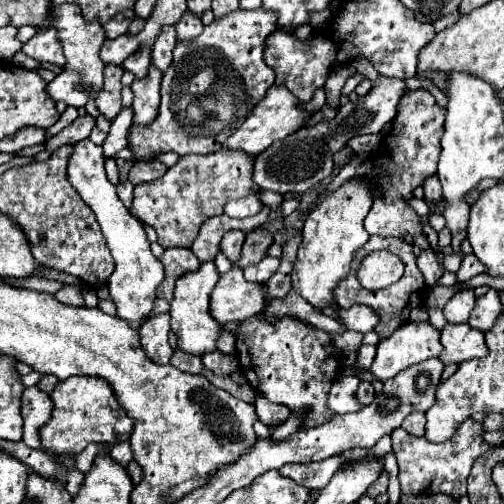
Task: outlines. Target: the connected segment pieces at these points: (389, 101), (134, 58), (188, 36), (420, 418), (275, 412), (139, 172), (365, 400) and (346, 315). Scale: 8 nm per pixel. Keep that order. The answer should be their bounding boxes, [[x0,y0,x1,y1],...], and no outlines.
[[254,57,406,193],[124,49,150,79],[176,11,204,41],[402,413,426,437],[254,397,290,427],[128,159,168,185],[356,383,374,405],[330,303,380,333]]

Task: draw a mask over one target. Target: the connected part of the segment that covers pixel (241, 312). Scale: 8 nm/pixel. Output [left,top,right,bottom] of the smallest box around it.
[210,267,264,325]

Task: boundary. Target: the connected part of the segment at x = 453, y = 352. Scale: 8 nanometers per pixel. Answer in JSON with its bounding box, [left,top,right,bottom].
[440,323,488,365]

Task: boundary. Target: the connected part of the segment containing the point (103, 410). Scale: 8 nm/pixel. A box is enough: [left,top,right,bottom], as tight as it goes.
[40,377,134,455]

